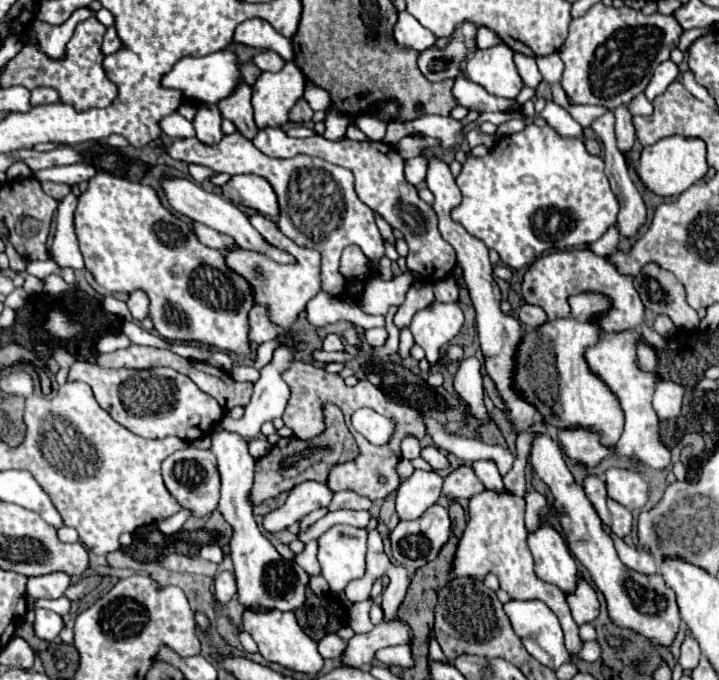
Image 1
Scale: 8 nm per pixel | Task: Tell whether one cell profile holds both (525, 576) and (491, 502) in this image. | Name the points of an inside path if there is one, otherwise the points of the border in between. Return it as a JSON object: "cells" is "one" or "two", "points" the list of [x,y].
{"cells":"one","points":[[521,576],[518,563]]}

